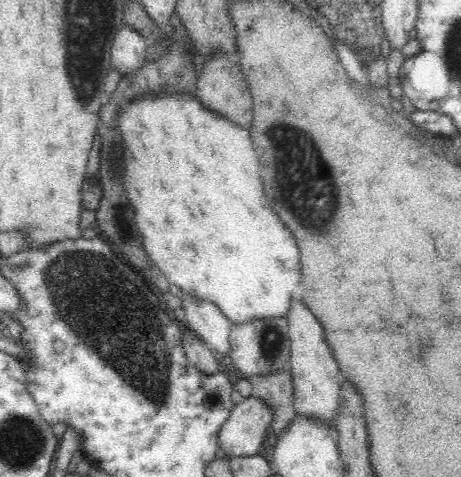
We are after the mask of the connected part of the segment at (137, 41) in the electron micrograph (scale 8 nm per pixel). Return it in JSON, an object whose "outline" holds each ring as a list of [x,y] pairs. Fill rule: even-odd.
{"outline":[[[122,25],[113,40],[111,50],[111,66],[124,75],[133,73],[145,59],[145,51],[149,42],[140,32]]]}

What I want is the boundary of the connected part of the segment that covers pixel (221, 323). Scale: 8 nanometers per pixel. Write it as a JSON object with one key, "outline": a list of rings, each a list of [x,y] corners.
{"outline":[[[183,292],[181,307],[185,310],[188,329],[198,335],[218,358],[229,356],[231,322],[218,305]]]}

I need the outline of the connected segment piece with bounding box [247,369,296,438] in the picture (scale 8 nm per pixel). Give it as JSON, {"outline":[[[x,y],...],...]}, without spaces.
{"outline":[[[282,369],[267,375],[250,375],[251,394],[258,397],[274,411],[274,421],[271,425],[274,434],[280,438],[284,430],[296,416],[290,398],[293,397],[293,378],[291,371]]]}

